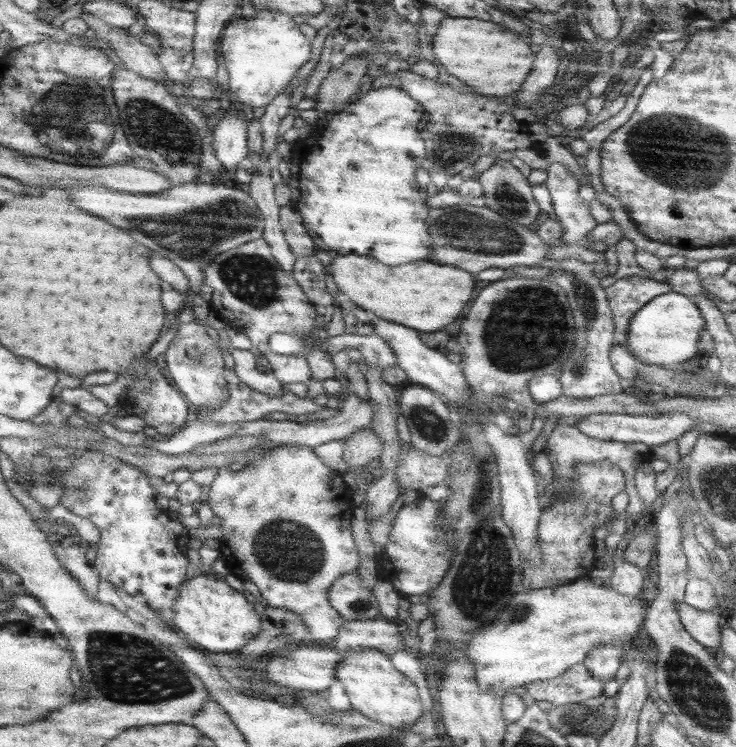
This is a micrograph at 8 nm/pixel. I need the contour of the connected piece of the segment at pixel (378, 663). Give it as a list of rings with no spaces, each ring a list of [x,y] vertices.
[[[363,649],[345,655],[335,665],[335,680],[343,686],[353,710],[378,724],[405,726],[419,718],[423,712],[417,698],[417,688],[408,678],[392,667],[387,655],[375,649]]]

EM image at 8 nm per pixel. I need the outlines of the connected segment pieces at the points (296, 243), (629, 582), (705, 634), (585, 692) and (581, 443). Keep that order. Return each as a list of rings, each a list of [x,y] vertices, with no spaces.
[[[287,204],[278,208],[278,223],[291,254],[295,257],[314,255],[317,249],[305,231],[299,213],[292,205]]]
[[[616,551],[612,558],[612,574],[609,577],[609,587],[623,596],[637,596],[643,586],[645,574],[642,570],[625,562],[622,552]]]
[[[675,603],[677,616],[687,634],[706,649],[715,652],[719,646],[719,615],[717,612],[700,611],[683,604]]]
[[[581,662],[565,669],[559,676],[544,681],[529,682],[525,693],[535,702],[543,700],[551,706],[583,703],[602,694],[602,684],[593,678]]]
[[[556,423],[551,430],[550,435],[546,440],[546,444],[542,449],[542,452],[547,454],[547,460],[549,460],[550,467],[556,478],[561,480],[562,484],[569,484],[571,479],[571,470],[577,462],[599,462],[599,460],[605,460],[611,462],[612,465],[624,474],[624,492],[627,495],[628,502],[625,507],[626,518],[636,516],[636,514],[643,515],[647,512],[647,505],[639,498],[635,491],[633,484],[633,474],[635,470],[641,466],[642,462],[650,462],[651,454],[650,447],[646,447],[643,443],[625,443],[615,442],[615,440],[597,440],[597,438],[589,438],[585,434],[581,434],[578,428],[574,426]]]

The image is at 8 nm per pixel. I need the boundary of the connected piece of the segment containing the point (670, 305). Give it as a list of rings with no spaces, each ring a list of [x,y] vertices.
[[[669,292],[653,298],[635,312],[628,323],[623,345],[638,363],[661,367],[677,364],[695,355],[703,325],[699,307],[689,297]]]

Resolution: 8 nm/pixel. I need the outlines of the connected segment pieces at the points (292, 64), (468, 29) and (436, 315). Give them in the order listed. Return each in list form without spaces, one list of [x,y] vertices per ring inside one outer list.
[[[257,10],[250,18],[236,15],[221,30],[217,49],[227,70],[229,95],[243,106],[261,111],[309,60],[309,42],[299,31],[298,20],[287,14]]]
[[[463,17],[441,19],[430,46],[433,57],[447,74],[483,97],[507,96],[517,91],[532,69],[535,49],[513,32],[505,28],[497,30],[493,22]]]
[[[347,254],[332,258],[326,267],[337,291],[375,319],[388,321],[417,332],[437,332],[461,316],[461,308],[473,292],[473,278],[451,266],[431,262],[411,262],[403,266],[383,266],[370,257]]]

